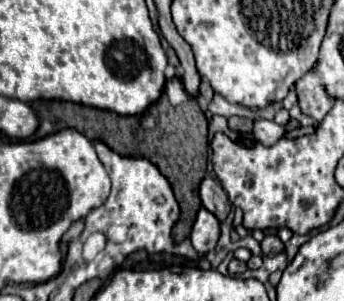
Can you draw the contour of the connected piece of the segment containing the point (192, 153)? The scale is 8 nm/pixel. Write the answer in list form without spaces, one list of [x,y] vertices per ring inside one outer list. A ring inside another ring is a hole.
[[[166,93],[160,95],[160,99],[148,107],[144,117],[152,119],[142,119],[140,117],[122,117],[114,111],[104,111],[104,109],[94,109],[86,107],[80,103],[70,103],[70,101],[38,101],[34,109],[44,125],[50,125],[52,131],[60,131],[66,127],[72,127],[80,133],[84,133],[88,139],[102,139],[110,147],[116,147],[116,151],[124,153],[124,141],[126,141],[126,153],[140,153],[148,157],[152,163],[156,163],[162,171],[162,175],[172,183],[172,189],[176,193],[176,199],[180,203],[180,221],[174,227],[174,241],[182,241],[190,235],[190,229],[194,225],[196,213],[202,207],[198,187],[206,175],[206,163],[208,163],[208,119],[204,111],[200,109],[198,101],[190,97],[184,105],[172,107],[168,103]],[[154,121],[158,121],[158,129],[154,127]],[[158,131],[158,137],[156,137]]]

